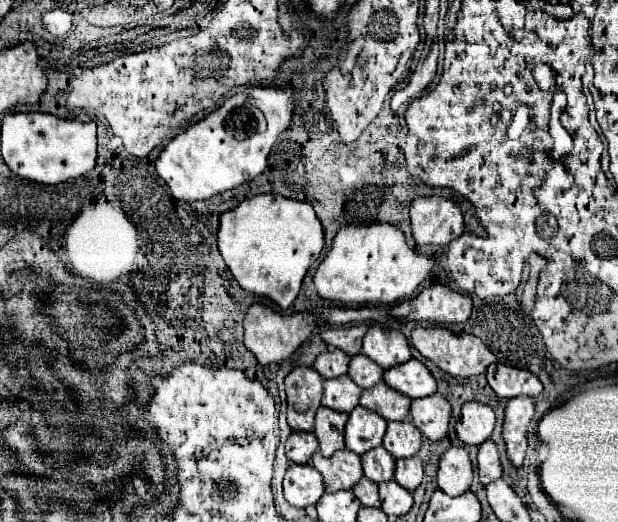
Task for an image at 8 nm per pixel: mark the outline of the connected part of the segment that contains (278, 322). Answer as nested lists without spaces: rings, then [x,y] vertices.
[[[252,304],[244,316],[244,346],[258,358],[260,364],[274,364],[288,358],[310,336],[310,332],[312,324],[306,324],[302,314],[282,316],[264,304]]]

